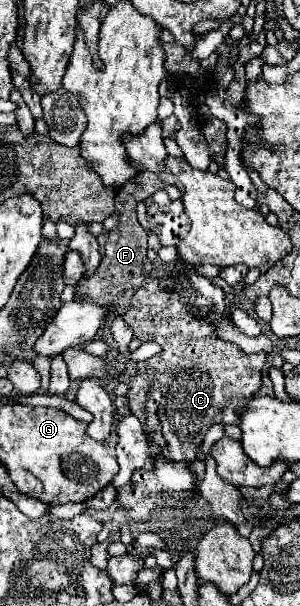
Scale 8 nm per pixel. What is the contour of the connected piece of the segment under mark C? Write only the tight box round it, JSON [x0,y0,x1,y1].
[123,277,267,463]

